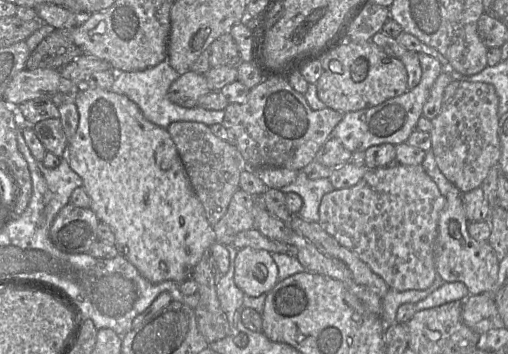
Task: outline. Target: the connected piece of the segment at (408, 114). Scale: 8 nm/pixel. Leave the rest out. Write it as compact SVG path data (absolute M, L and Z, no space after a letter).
M419 53L418 59L422 68L422 77L415 88L377 106L345 113L332 131L331 137L338 139L351 153L365 152L369 147L381 144L399 145L405 143L422 116L423 107L429 98L434 82L445 70L437 59L427 54Z

